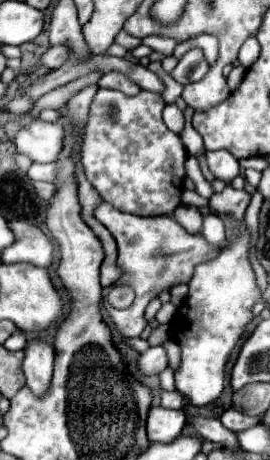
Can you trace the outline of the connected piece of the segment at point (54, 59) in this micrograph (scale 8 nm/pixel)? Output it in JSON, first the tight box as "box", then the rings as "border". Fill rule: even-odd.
{"box":[41,48,69,70],"border":[[[49,48],[49,50],[43,54],[41,62],[43,62],[45,68],[55,70],[55,68],[59,68],[67,58],[69,58],[69,50],[67,50],[67,48]]]}

